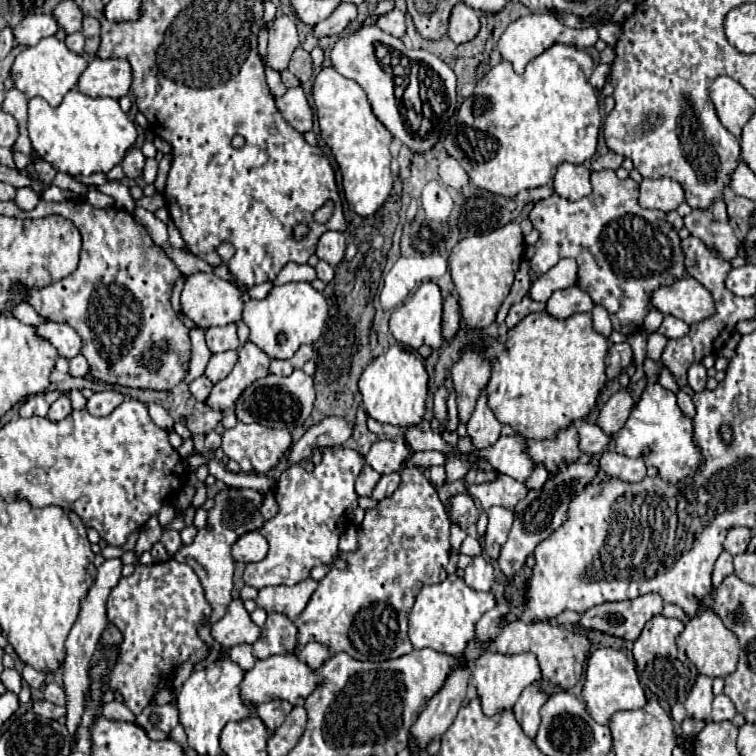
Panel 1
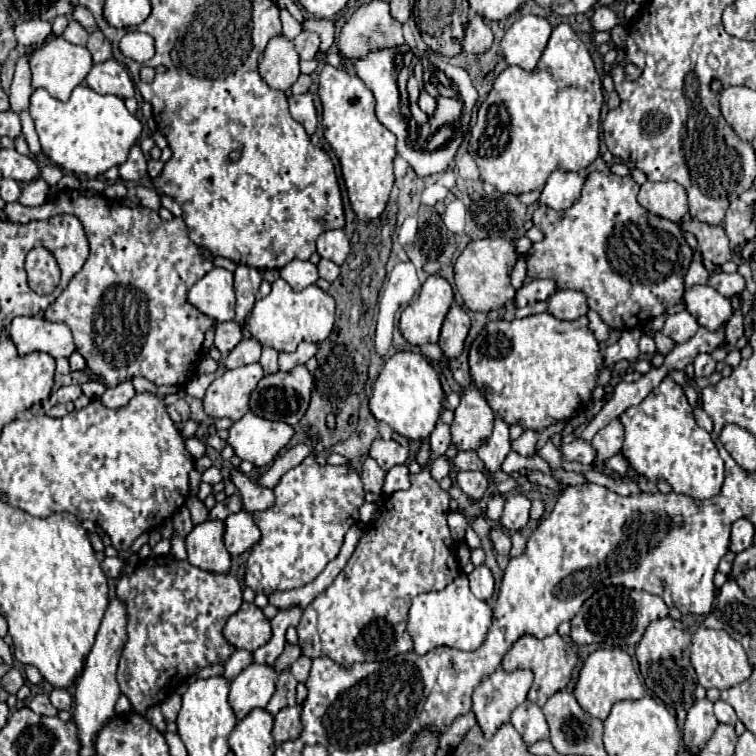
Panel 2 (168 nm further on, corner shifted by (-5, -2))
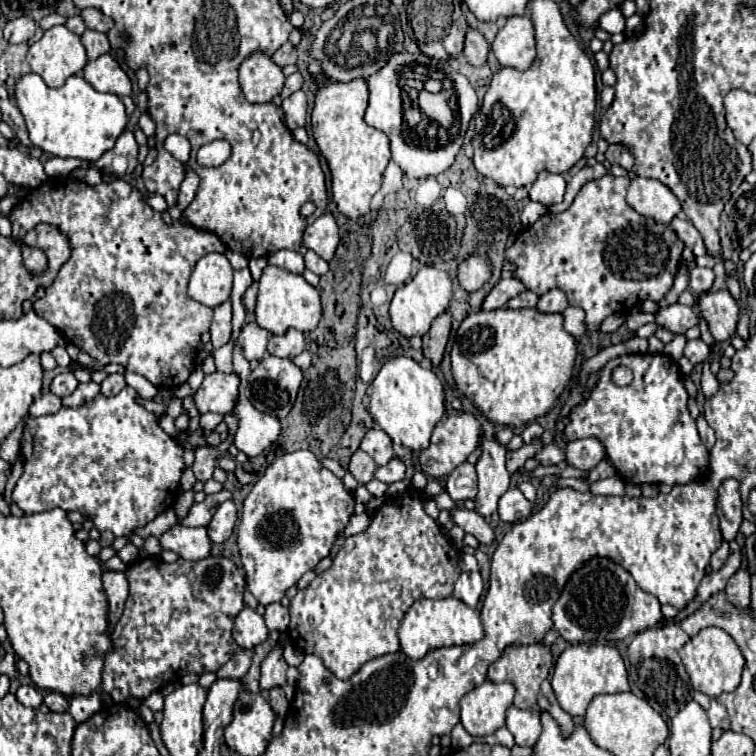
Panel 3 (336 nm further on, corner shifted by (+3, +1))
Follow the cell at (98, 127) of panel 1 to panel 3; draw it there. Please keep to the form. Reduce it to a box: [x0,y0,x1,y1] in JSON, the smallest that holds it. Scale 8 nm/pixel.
[16,74,128,162]

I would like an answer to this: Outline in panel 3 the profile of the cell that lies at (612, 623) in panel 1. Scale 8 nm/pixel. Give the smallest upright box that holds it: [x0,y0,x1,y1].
[552,558,662,642]

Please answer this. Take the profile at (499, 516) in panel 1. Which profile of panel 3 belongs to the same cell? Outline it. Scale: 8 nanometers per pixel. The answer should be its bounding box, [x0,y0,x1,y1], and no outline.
[498,488,532,522]

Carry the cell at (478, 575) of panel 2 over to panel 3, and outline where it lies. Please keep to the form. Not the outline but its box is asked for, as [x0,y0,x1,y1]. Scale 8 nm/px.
[454,572,484,606]

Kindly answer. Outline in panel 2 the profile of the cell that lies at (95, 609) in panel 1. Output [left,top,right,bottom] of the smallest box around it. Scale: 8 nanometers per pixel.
[102,557,124,577]

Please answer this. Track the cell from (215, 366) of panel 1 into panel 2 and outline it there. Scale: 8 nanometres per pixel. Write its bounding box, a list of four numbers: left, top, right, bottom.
[224,337,262,369]

